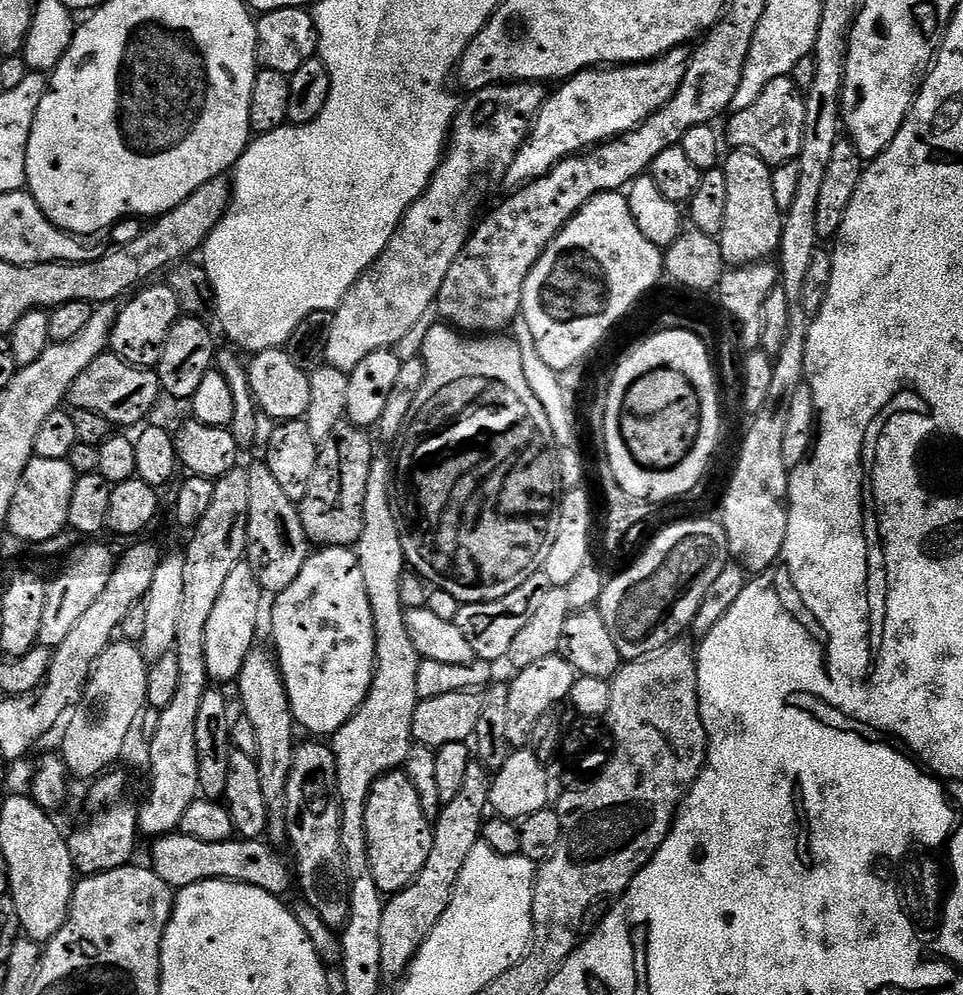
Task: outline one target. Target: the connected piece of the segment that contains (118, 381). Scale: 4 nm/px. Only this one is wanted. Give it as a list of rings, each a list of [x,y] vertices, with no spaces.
[[[105,354],[94,358],[78,378],[74,378],[74,386],[70,386],[67,403],[75,410],[94,410],[94,414],[102,414],[113,426],[128,430],[131,424],[140,426],[152,412],[152,407],[162,400],[160,383],[155,371],[151,368],[137,368],[128,364],[115,354]]]

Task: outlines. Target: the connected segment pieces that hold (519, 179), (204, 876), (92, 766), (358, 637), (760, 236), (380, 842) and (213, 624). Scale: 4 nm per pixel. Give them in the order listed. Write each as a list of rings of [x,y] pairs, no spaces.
[[[687,47],[675,48],[643,64],[586,68],[563,81],[557,87],[560,89],[545,99],[527,140],[507,165],[504,180],[509,189],[523,188],[537,176],[545,176],[558,161],[577,152],[587,152],[644,124],[646,118],[662,110],[662,106],[678,94],[678,86],[682,86],[682,78],[686,78],[689,55]]]
[[[177,830],[170,836],[155,837],[155,839],[151,841],[151,844],[151,867],[158,874],[158,878],[162,878],[162,882],[166,882],[174,890],[179,890],[186,886],[194,886],[198,882],[206,882],[207,880],[233,880],[239,884],[258,886],[272,896],[283,897],[285,895],[284,891],[286,891],[291,884],[292,886],[294,884],[293,869],[289,867],[289,865],[287,868],[287,866],[276,857],[277,849],[263,839],[242,840],[233,838],[226,842],[198,842],[198,838],[184,836]]]
[[[113,642],[109,644],[104,653],[96,659],[92,665],[92,675],[88,678],[88,685],[84,688],[84,695],[80,697],[80,703],[67,717],[64,728],[64,749],[62,755],[69,773],[85,782],[91,782],[97,776],[104,775],[113,767],[112,764],[124,752],[128,744],[128,735],[140,716],[140,711],[145,711],[148,699],[146,698],[146,682],[148,681],[149,663],[140,653],[139,647],[132,642]]]
[[[320,548],[309,555],[308,561],[298,570],[298,578],[286,586],[286,590],[275,593],[272,604],[272,640],[276,643],[274,655],[280,667],[280,673],[286,686],[288,701],[292,707],[292,717],[297,725],[308,732],[313,732],[313,737],[330,738],[351,716],[362,706],[362,702],[368,697],[368,691],[372,685],[372,676],[376,672],[376,635],[374,634],[374,618],[370,614],[370,598],[366,598],[366,582],[362,578],[362,566],[360,559],[356,557],[352,548]]]
[[[735,150],[727,153],[722,167],[727,183],[726,222],[718,239],[725,265],[741,268],[775,257],[780,250],[784,216],[774,202],[772,168],[758,154]]]
[[[407,771],[388,772],[377,778],[366,802],[366,842],[370,874],[374,874],[381,894],[401,892],[418,878],[418,870],[422,870],[426,858],[430,858],[433,827],[433,821],[422,814],[418,790],[414,790],[414,782],[410,782]]]
[[[246,562],[234,566],[230,578],[226,578],[226,583],[222,585],[222,594],[218,594],[218,603],[210,613],[210,622],[206,622],[206,670],[209,681],[225,686],[224,684],[231,685],[239,680],[242,662],[246,662],[249,652],[257,643],[260,596],[262,597],[262,589],[258,578],[254,578],[252,567]]]

